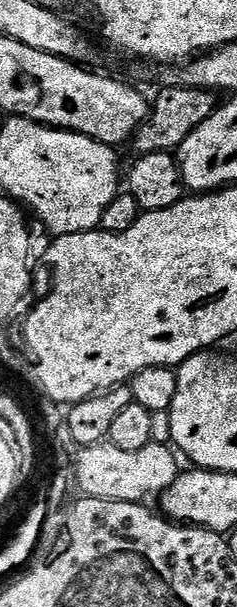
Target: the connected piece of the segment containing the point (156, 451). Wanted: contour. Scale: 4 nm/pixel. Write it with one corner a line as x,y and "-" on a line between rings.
110,443
101,445
85,445
78,450
79,458
73,461
73,477
79,480
79,493
84,497
109,499
110,501
138,501
146,502
146,497
154,498
166,491
179,478
181,466
175,462
176,454
163,443
152,443
141,447
141,451
121,451
121,447
113,447

